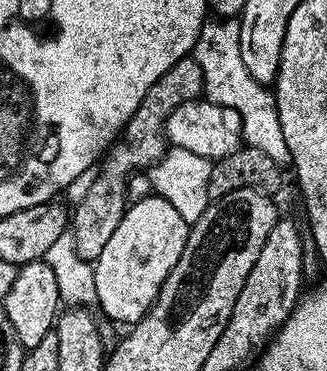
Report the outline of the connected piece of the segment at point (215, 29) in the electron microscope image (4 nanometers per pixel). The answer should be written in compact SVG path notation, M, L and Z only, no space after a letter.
M212 18L201 23L194 55L198 66L202 66L203 95L224 108L238 110L238 118L242 120L243 143L268 154L281 170L287 169L292 159L286 146L286 138L282 138L276 98L265 85L250 78L250 70L246 70L246 65L242 62L239 19Z

